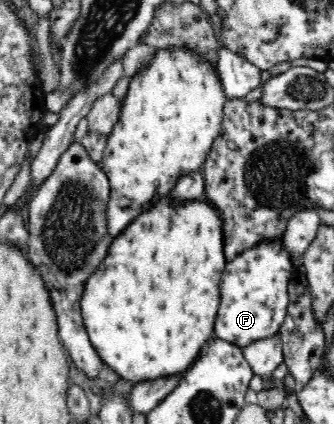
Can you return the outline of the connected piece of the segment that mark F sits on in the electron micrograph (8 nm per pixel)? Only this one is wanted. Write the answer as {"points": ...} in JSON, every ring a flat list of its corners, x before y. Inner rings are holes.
{"points":[[283,235,259,240,233,259,228,259,219,284,221,301,213,337,245,347,278,332,288,310,288,286,295,268]]}

